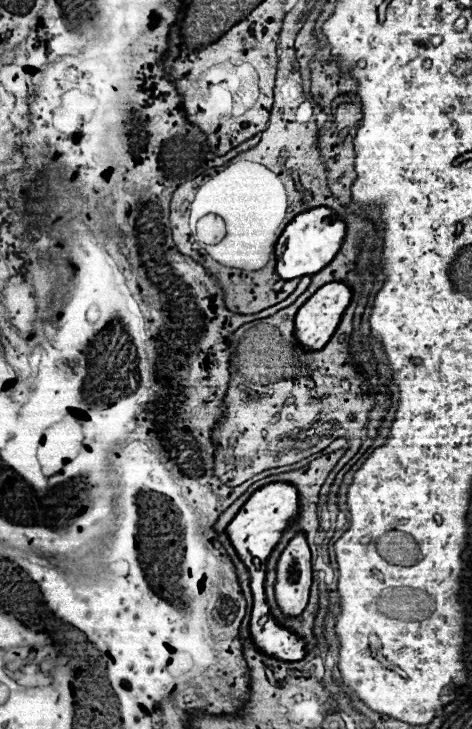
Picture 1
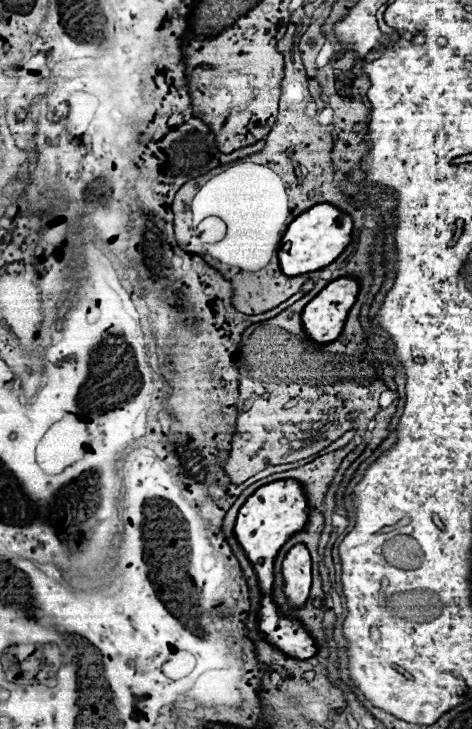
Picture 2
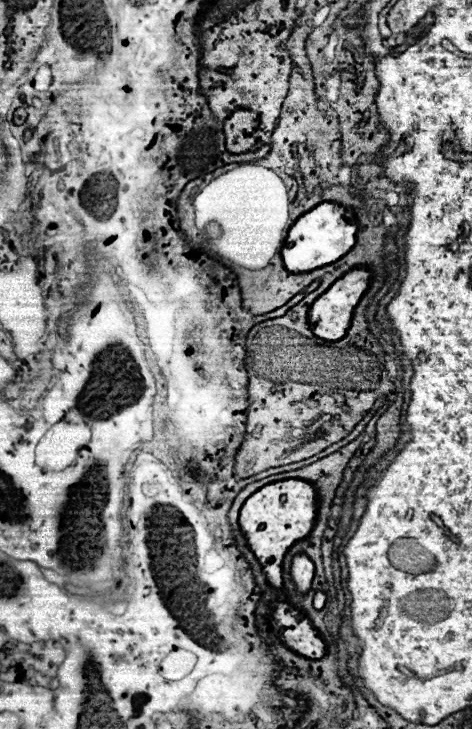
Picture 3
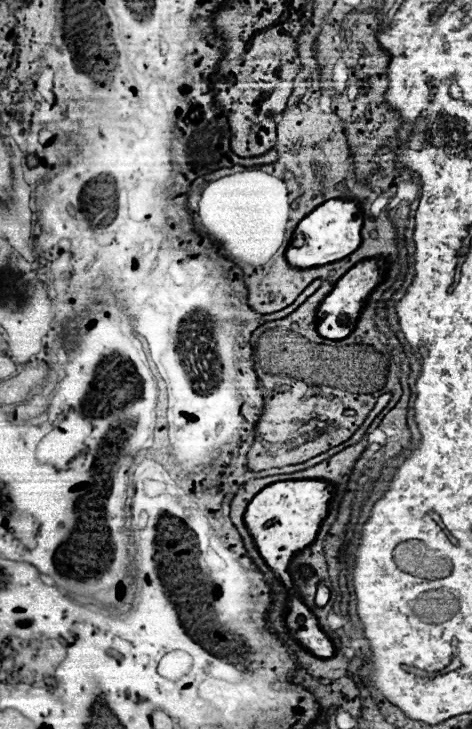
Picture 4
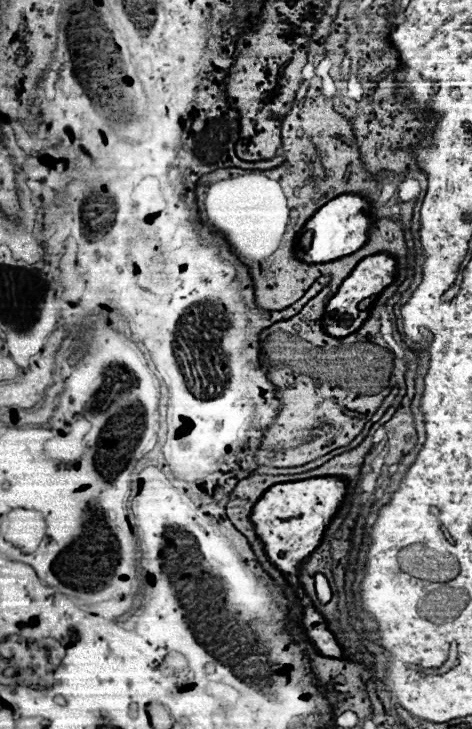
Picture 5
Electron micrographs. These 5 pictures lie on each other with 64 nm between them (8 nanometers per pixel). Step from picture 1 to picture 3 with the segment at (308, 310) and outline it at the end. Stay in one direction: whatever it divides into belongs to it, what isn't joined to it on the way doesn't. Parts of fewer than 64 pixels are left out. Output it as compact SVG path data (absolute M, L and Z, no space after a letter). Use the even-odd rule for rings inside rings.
M352 268L340 280L336 280L336 284L332 284L332 288L328 288L328 292L324 292L312 304L312 308L310 308L310 328L318 338L334 342L334 340L340 340L340 338L346 336L346 332L350 328L350 322L352 322L354 308L358 306L360 298L368 290L370 278L372 278L372 272L368 268Z

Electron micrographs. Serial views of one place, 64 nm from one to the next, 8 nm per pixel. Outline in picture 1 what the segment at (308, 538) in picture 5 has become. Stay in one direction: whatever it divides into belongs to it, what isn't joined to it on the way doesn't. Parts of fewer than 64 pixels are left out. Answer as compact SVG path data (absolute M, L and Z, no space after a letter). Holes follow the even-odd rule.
M274 482L274 484L266 484L260 490L256 490L248 498L248 502L240 508L236 518L226 528L230 542L234 544L236 552L240 554L240 558L246 564L250 575L250 587L253 593L254 604L252 610L270 610L266 603L264 586L268 556L274 550L274 546L280 542L282 532L290 526L292 520L296 520L298 510L300 510L298 490L292 484Z

